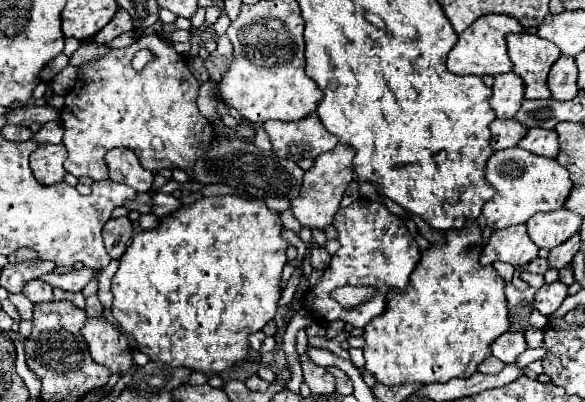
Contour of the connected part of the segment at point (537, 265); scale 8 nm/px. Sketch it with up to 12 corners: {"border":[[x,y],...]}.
{"border":[[533,259],[531,263],[517,267],[517,273],[545,273],[547,261]]}

